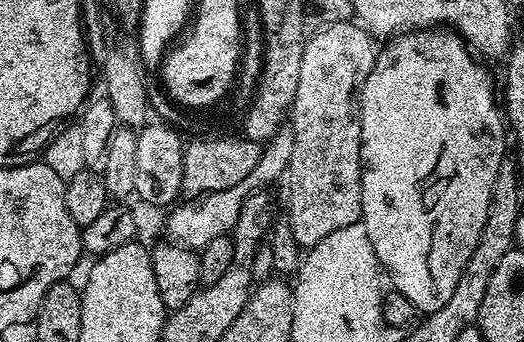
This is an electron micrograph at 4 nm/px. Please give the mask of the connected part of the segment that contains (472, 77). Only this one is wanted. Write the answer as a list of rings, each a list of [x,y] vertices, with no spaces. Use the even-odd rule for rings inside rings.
[[[432,27],[414,29],[411,32],[393,36],[387,42],[385,49],[381,48],[376,55],[376,62],[370,75],[360,88],[358,112],[360,114],[360,159],[362,172],[360,174],[360,198],[362,207],[360,216],[366,227],[366,235],[370,235],[370,243],[376,252],[376,260],[385,270],[392,272],[391,288],[397,293],[406,295],[412,306],[421,314],[427,315],[438,311],[450,295],[458,287],[458,279],[470,259],[474,255],[474,247],[478,247],[478,239],[482,235],[482,227],[486,227],[486,215],[490,211],[490,199],[494,191],[494,183],[498,179],[498,171],[504,166],[504,133],[506,137],[506,121],[498,104],[498,89],[492,86],[488,73],[479,65],[481,62],[474,56],[473,50],[462,40],[455,31],[437,31]],[[408,44],[417,45],[420,53],[412,53],[405,59],[400,52]]]

